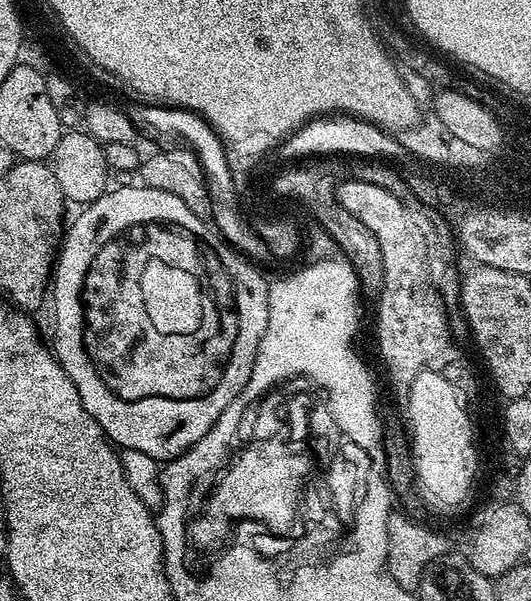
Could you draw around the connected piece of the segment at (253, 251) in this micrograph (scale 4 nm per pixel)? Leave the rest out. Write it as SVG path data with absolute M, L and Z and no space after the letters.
M141 102L141 105L139 105L137 109L132 109L131 116L138 125L144 126L144 124L146 124L149 128L158 128L161 132L170 132L171 135L182 136L182 138L186 140L184 143L188 145L192 151L196 152L197 160L201 163L205 171L205 181L209 184L209 193L211 194L211 202L213 203L213 215L211 220L215 225L216 231L220 233L236 251L244 254L250 261L261 262L257 260L269 260L271 255L268 246L260 240L249 226L242 209L239 207L231 170L228 169L227 154L225 153L220 138L213 129L210 128L196 112L191 112L184 108L162 106L157 102Z

